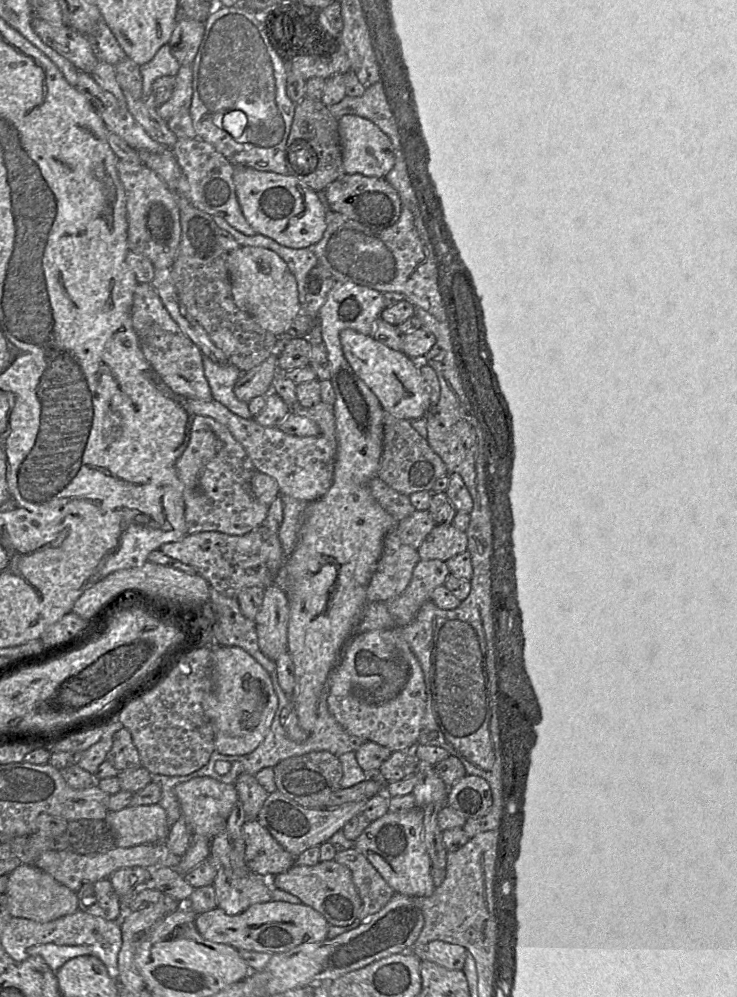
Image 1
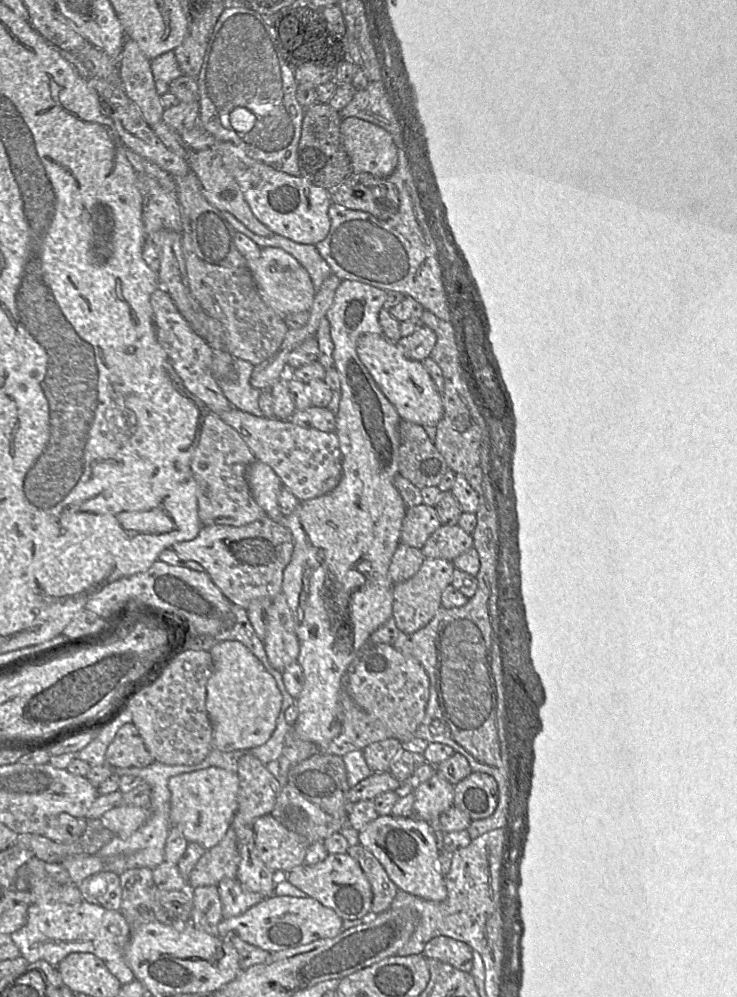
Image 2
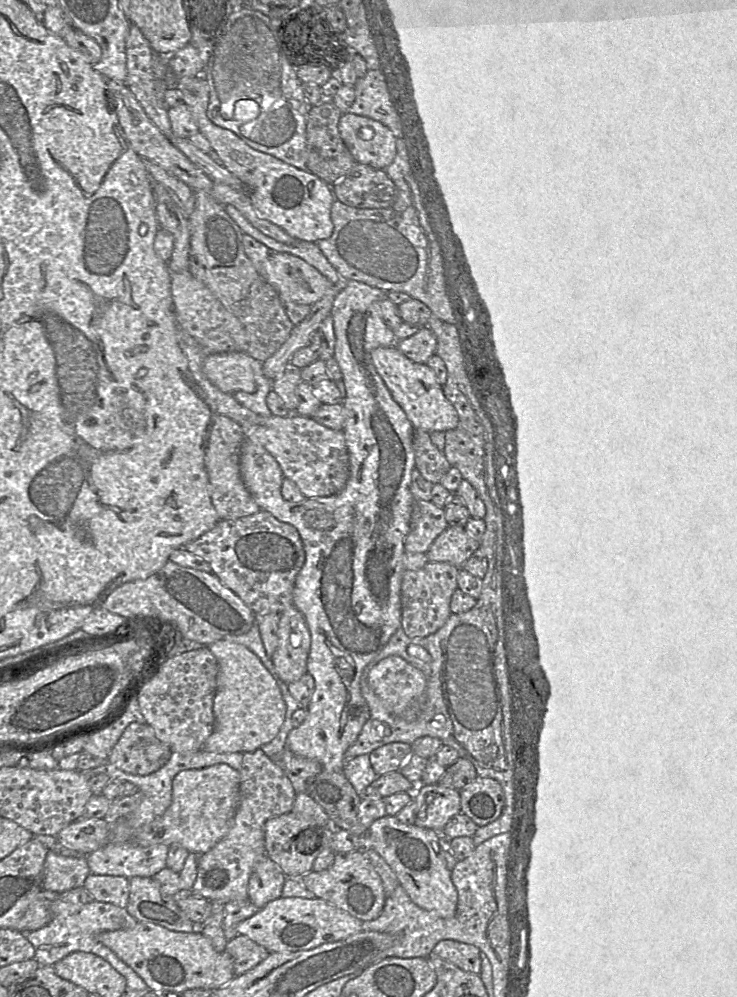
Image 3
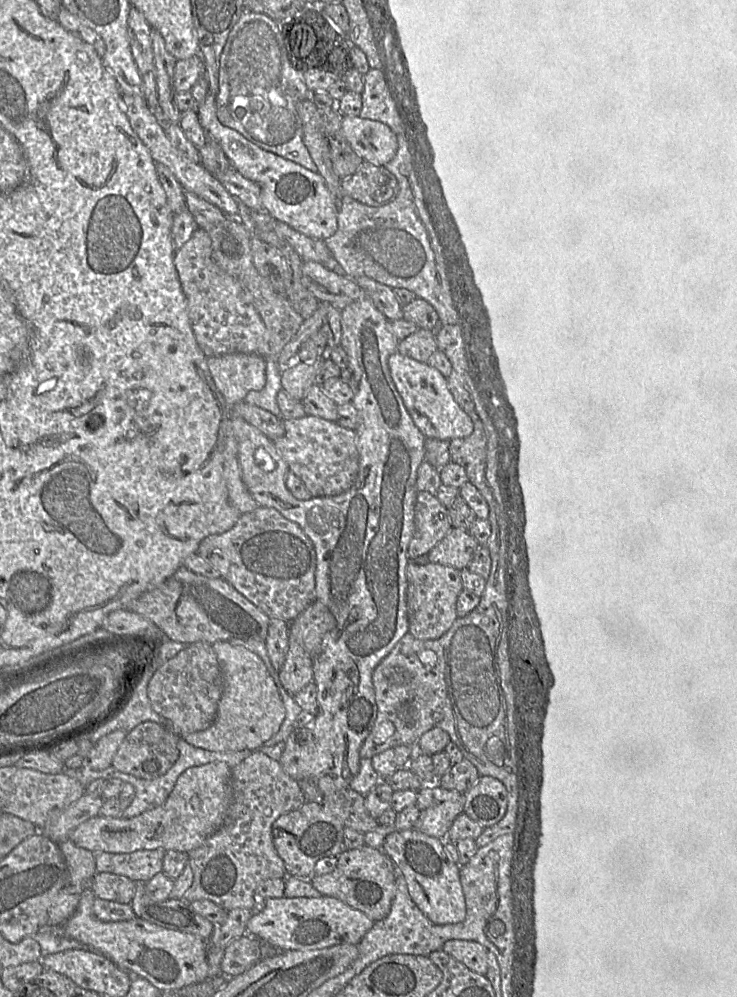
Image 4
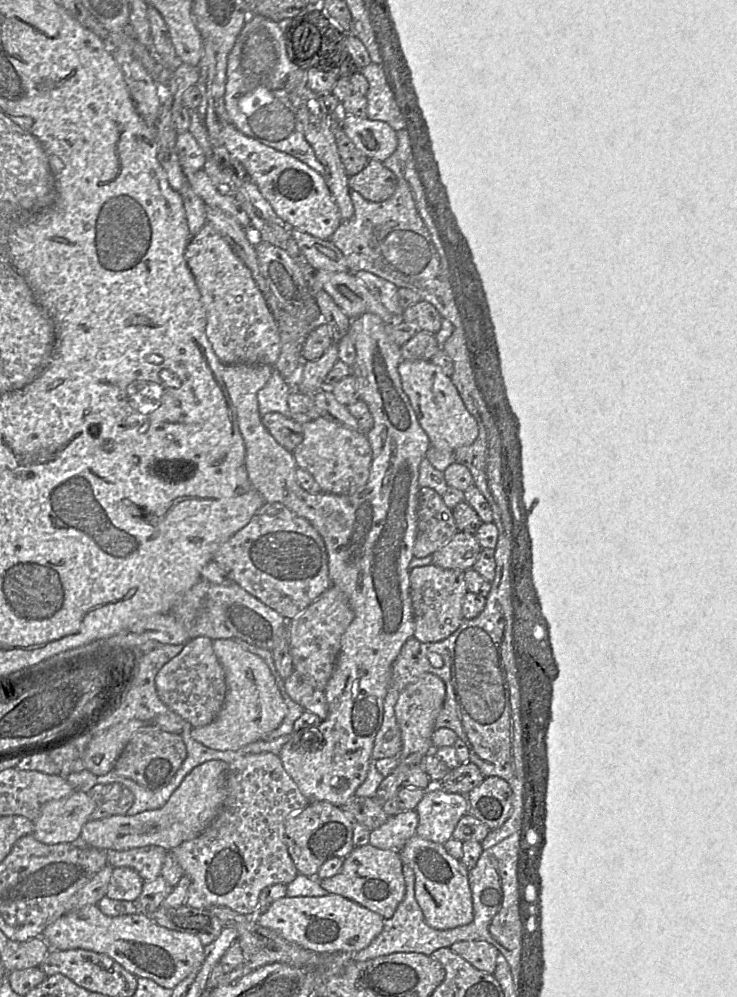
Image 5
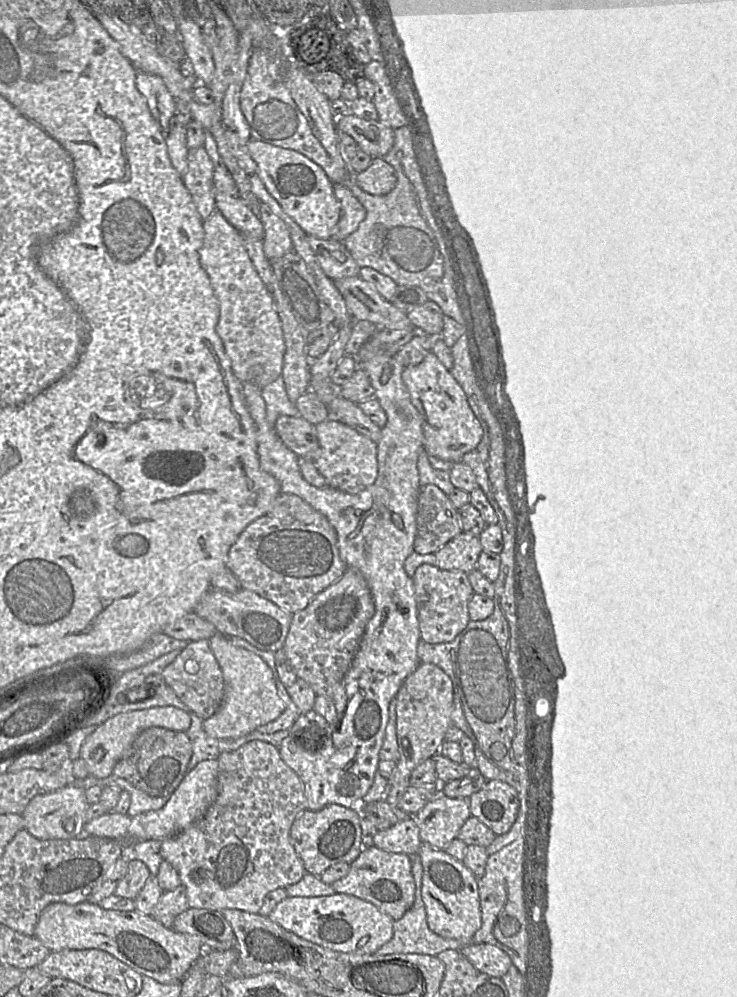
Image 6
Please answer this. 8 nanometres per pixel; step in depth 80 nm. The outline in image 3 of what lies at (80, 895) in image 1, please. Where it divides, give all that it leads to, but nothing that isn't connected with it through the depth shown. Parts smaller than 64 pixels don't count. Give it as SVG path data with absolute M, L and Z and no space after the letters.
M90 873L83 888L99 902L125 908L129 900L129 880L123 876L97 875Z

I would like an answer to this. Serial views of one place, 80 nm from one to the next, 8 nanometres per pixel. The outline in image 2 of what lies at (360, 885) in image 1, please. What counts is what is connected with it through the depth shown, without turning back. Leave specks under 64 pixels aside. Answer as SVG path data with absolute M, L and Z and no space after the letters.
M360 844L349 847L347 854L357 861L371 886L372 907L371 913L366 917L376 916L390 909L399 889L389 878L381 863Z

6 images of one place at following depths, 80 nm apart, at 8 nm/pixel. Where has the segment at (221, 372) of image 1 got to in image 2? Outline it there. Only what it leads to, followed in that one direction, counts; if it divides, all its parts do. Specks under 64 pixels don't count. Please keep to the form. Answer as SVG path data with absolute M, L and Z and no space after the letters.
M234 358L233 367L236 378L216 379L219 388L235 409L262 417L259 408L259 397L262 391L250 385L253 366L247 361Z

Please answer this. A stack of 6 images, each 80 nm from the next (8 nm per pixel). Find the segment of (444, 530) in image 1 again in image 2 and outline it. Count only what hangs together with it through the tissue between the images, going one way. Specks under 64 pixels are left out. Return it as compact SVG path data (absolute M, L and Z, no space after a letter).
M458 525L440 526L421 549L425 559L454 559L473 548L473 538Z

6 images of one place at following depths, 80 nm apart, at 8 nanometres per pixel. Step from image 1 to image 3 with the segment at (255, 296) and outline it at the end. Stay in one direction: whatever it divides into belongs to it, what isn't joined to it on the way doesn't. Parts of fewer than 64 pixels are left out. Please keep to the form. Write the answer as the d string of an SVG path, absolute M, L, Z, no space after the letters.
M272 252L263 267L263 278L278 293L281 301L313 305L326 294L336 295L340 286L334 286L314 267L301 258L287 254Z

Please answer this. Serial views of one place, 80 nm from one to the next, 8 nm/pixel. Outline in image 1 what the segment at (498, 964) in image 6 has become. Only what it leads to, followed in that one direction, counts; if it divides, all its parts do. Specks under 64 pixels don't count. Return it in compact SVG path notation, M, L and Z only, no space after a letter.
M433 940L413 949L412 953L421 961L429 961L449 970L462 970L467 950L457 944Z

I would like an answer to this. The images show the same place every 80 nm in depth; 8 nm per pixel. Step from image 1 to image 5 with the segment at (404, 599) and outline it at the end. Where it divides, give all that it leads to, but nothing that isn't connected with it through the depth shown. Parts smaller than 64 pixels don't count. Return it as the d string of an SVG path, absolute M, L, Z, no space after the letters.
M431 563L410 569L409 579L414 637L422 643L434 643L448 638L464 619L462 603L468 592L464 571L445 569Z

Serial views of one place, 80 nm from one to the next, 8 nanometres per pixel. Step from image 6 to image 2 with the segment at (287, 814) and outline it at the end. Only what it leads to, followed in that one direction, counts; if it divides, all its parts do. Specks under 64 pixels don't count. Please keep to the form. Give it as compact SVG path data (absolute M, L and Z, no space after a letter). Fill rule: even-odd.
M251 754L240 758L237 776L239 793L236 817L240 817L243 824L253 825L257 818L272 812L281 786L266 765ZM230 827L225 837L206 850L192 869L188 877L189 891L202 886L217 886L224 878L236 879L239 861L236 834Z

